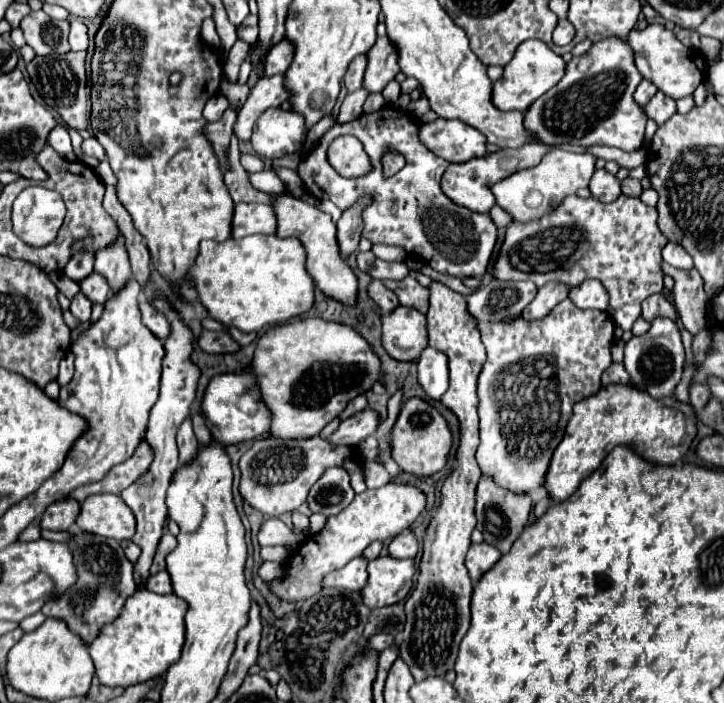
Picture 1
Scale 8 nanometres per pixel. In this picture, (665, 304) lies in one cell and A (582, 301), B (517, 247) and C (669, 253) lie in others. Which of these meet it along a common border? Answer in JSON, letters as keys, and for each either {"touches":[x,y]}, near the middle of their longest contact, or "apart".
{"A":"apart","B":{"touches":[646,298]},"C":"apart"}

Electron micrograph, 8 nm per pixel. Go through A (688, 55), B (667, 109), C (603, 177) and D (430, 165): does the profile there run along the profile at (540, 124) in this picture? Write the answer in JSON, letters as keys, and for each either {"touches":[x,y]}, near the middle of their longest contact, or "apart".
{"A":{"touches":[634,59]},"B":{"touches":[644,111]},"C":"apart","D":"apart"}

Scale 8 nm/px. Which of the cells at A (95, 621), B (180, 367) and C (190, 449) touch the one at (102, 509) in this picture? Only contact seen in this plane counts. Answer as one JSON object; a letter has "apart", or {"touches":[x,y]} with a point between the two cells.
{"A":{"touches":[96,534]},"B":{"touches":[131,512]},"C":"apart"}

